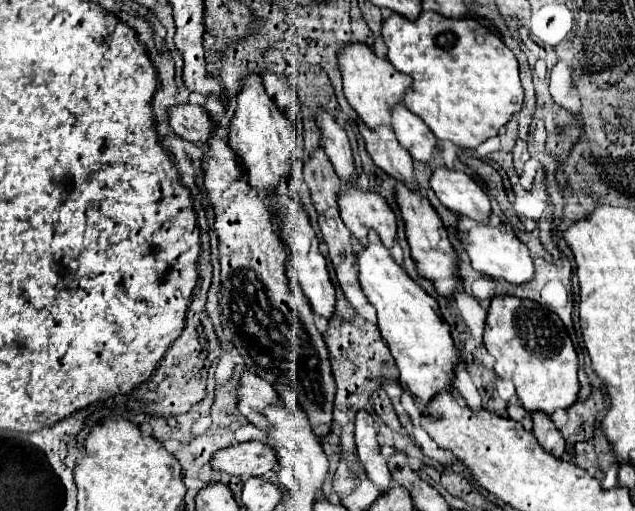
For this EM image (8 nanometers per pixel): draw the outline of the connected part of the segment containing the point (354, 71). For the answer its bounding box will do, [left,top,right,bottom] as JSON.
[337,41,411,125]

